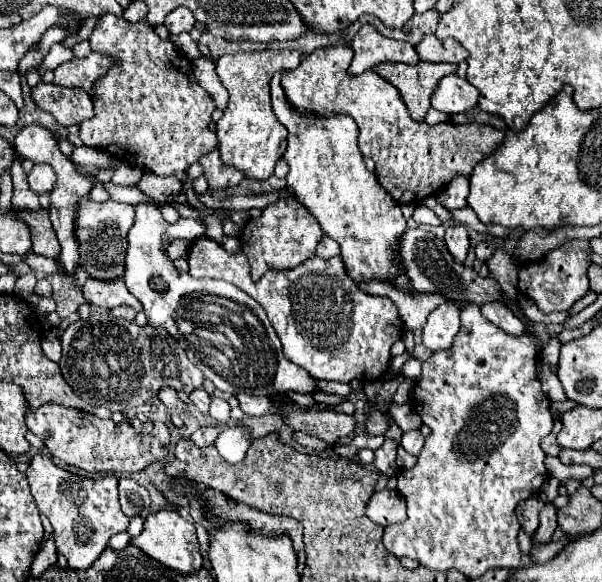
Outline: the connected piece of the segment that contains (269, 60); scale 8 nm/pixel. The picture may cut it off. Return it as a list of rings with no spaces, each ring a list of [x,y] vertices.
[[[263,49],[251,53],[223,55],[221,59],[217,59],[217,75],[229,91],[227,109],[217,121],[217,139],[223,163],[239,167],[241,171],[245,171],[247,177],[261,181],[273,175],[273,167],[287,147],[287,129],[277,121],[271,109],[269,83],[277,71],[299,67],[301,57],[303,53],[297,49]]]

